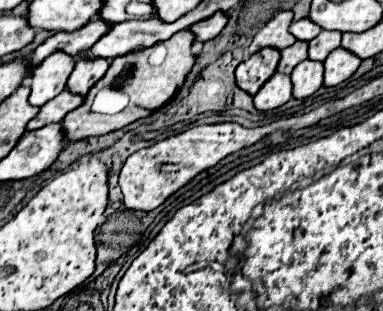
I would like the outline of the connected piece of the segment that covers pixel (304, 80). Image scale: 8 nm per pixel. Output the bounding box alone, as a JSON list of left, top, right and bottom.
[290,60,322,98]

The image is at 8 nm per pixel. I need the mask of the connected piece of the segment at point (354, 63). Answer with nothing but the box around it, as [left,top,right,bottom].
[324,46,362,86]

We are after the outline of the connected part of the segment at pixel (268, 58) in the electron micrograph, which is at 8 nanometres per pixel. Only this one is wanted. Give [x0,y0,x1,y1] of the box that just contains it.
[236,48,280,96]

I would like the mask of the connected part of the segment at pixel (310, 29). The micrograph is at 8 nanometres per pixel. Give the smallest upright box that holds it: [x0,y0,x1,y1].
[290,18,322,42]

